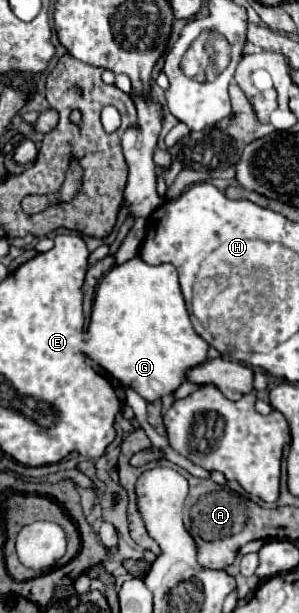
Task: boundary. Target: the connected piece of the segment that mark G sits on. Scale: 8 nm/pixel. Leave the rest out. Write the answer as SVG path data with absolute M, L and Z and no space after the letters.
M133 257L123 265L115 265L101 281L95 293L95 311L85 333L83 353L107 373L119 379L123 385L137 391L147 403L159 401L163 395L171 395L187 377L187 371L205 363L209 345L195 333L185 301L177 281L177 269L169 263L147 265L143 259Z

